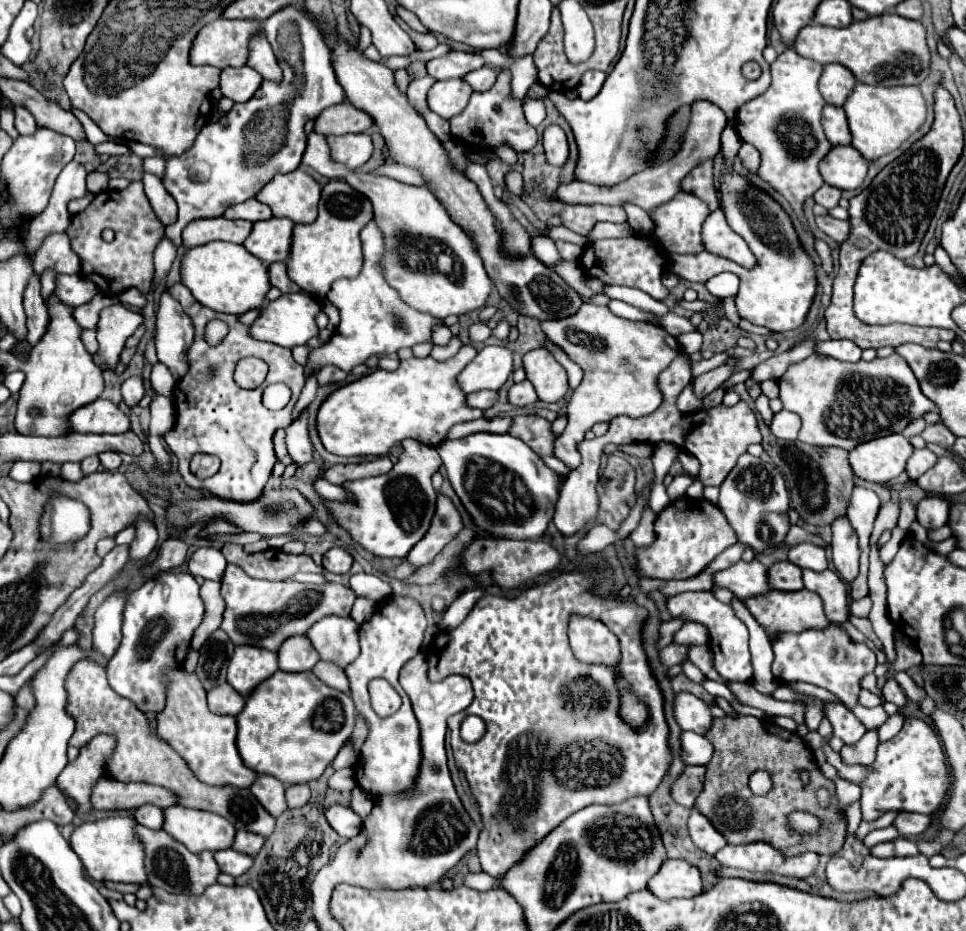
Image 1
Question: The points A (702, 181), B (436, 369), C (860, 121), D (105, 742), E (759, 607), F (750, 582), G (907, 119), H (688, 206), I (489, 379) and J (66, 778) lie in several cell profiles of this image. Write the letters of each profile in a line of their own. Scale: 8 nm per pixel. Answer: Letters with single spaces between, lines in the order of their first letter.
A
B
C G
D J
E
F
H
I

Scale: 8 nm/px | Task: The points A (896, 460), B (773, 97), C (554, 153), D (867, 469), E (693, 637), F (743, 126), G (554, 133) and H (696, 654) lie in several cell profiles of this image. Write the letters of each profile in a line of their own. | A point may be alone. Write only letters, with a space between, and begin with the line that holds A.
A D
B F
C G
E
H

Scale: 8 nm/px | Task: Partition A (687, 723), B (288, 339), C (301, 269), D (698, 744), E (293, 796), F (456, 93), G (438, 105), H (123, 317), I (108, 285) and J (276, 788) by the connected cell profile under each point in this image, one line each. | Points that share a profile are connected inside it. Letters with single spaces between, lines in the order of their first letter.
A
B
C
D
E
F G
H
I
J

